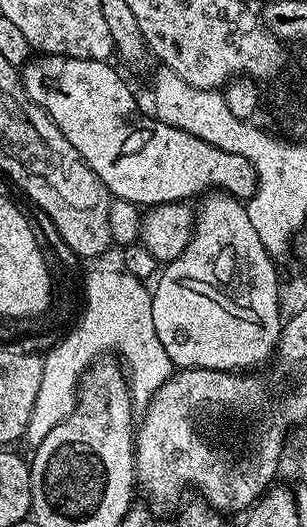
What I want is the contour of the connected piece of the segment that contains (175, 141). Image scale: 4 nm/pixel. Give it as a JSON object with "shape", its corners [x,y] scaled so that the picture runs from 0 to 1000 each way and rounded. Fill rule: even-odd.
{"shape":[[[130,104],[75,125],[72,152],[94,188],[163,218],[189,249],[202,249],[202,256],[228,264],[241,287],[254,287],[254,294],[267,294],[306,332],[332,340],[368,376],[394,374],[440,389],[492,393],[557,381],[609,383],[625,378],[612,374],[635,366],[664,370],[681,362],[736,364],[795,385],[831,370],[840,332],[814,302],[723,287],[606,249],[580,249],[580,241],[511,230],[505,220],[482,216],[479,222],[443,201],[443,184],[430,178],[427,165],[358,125],[352,116]]]}

